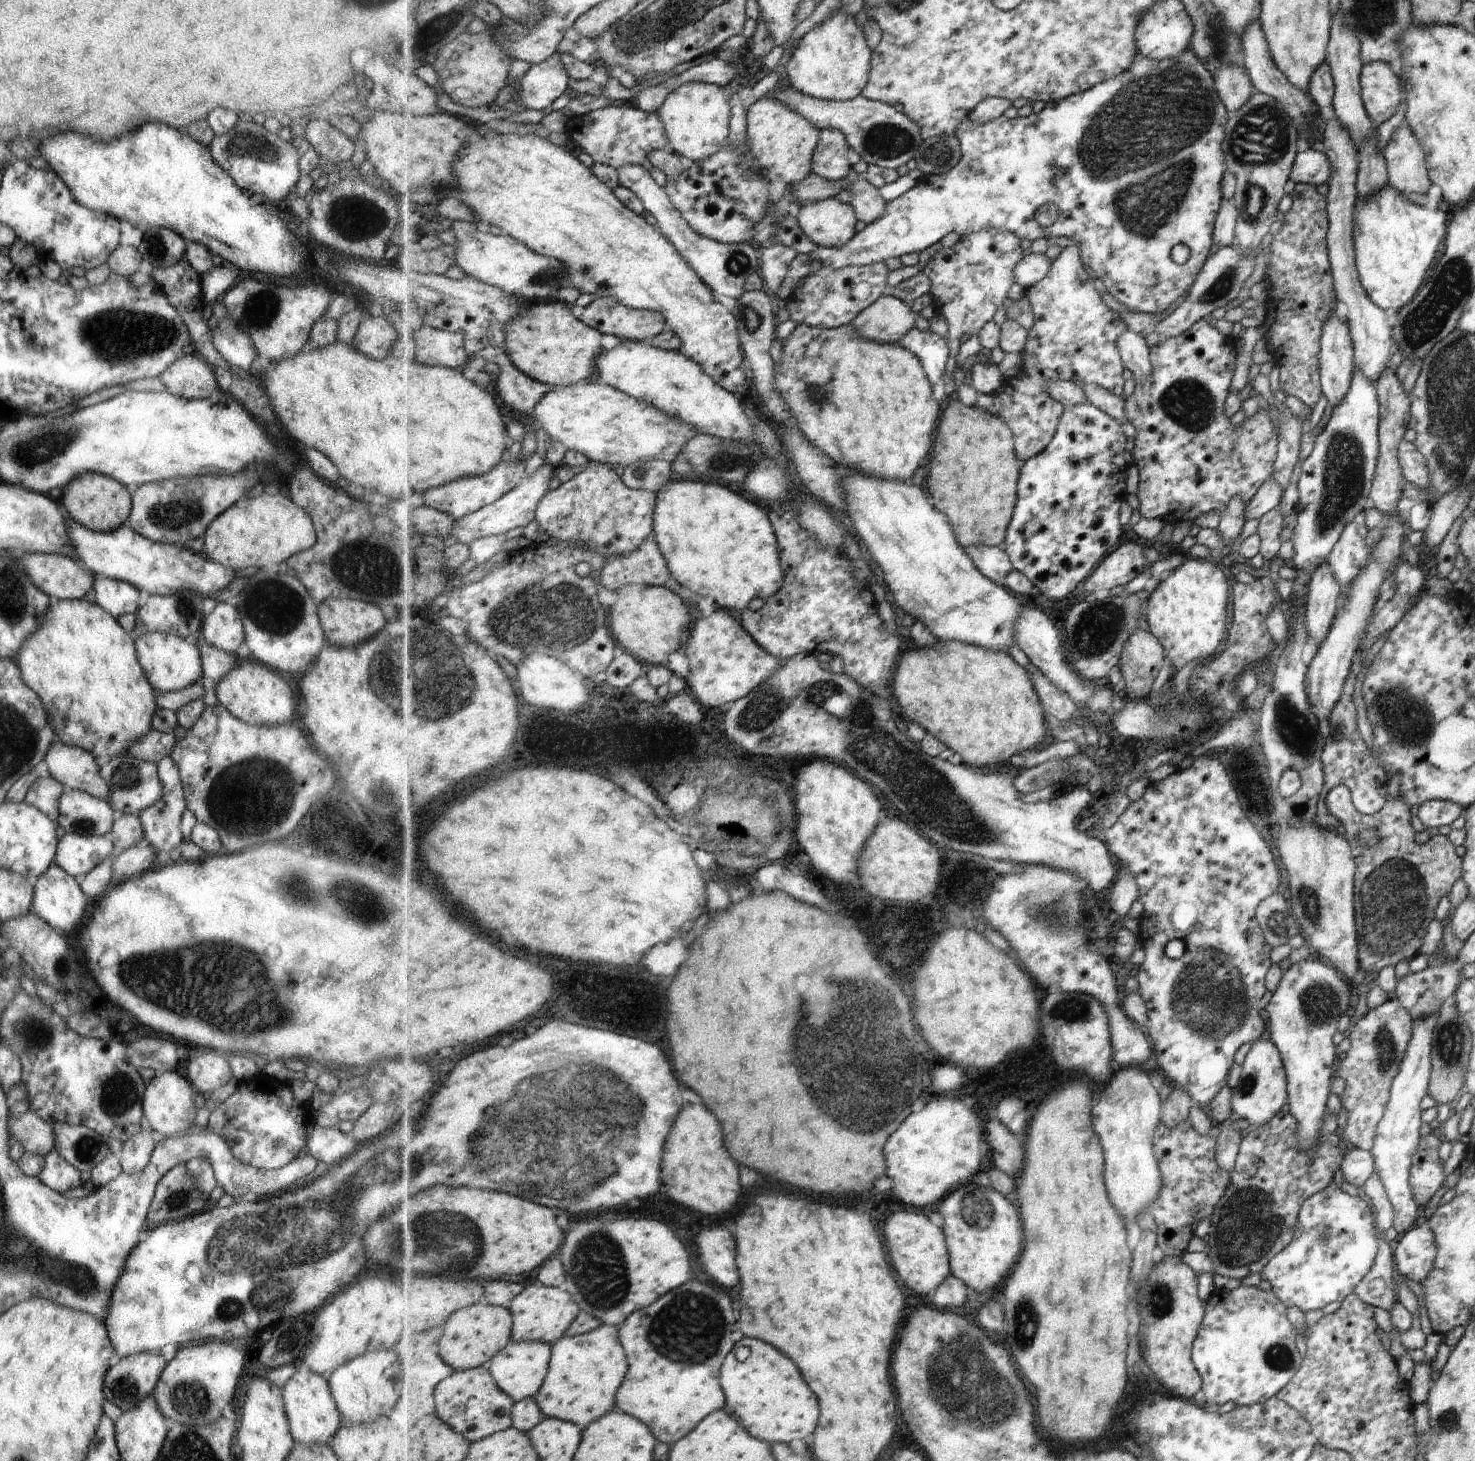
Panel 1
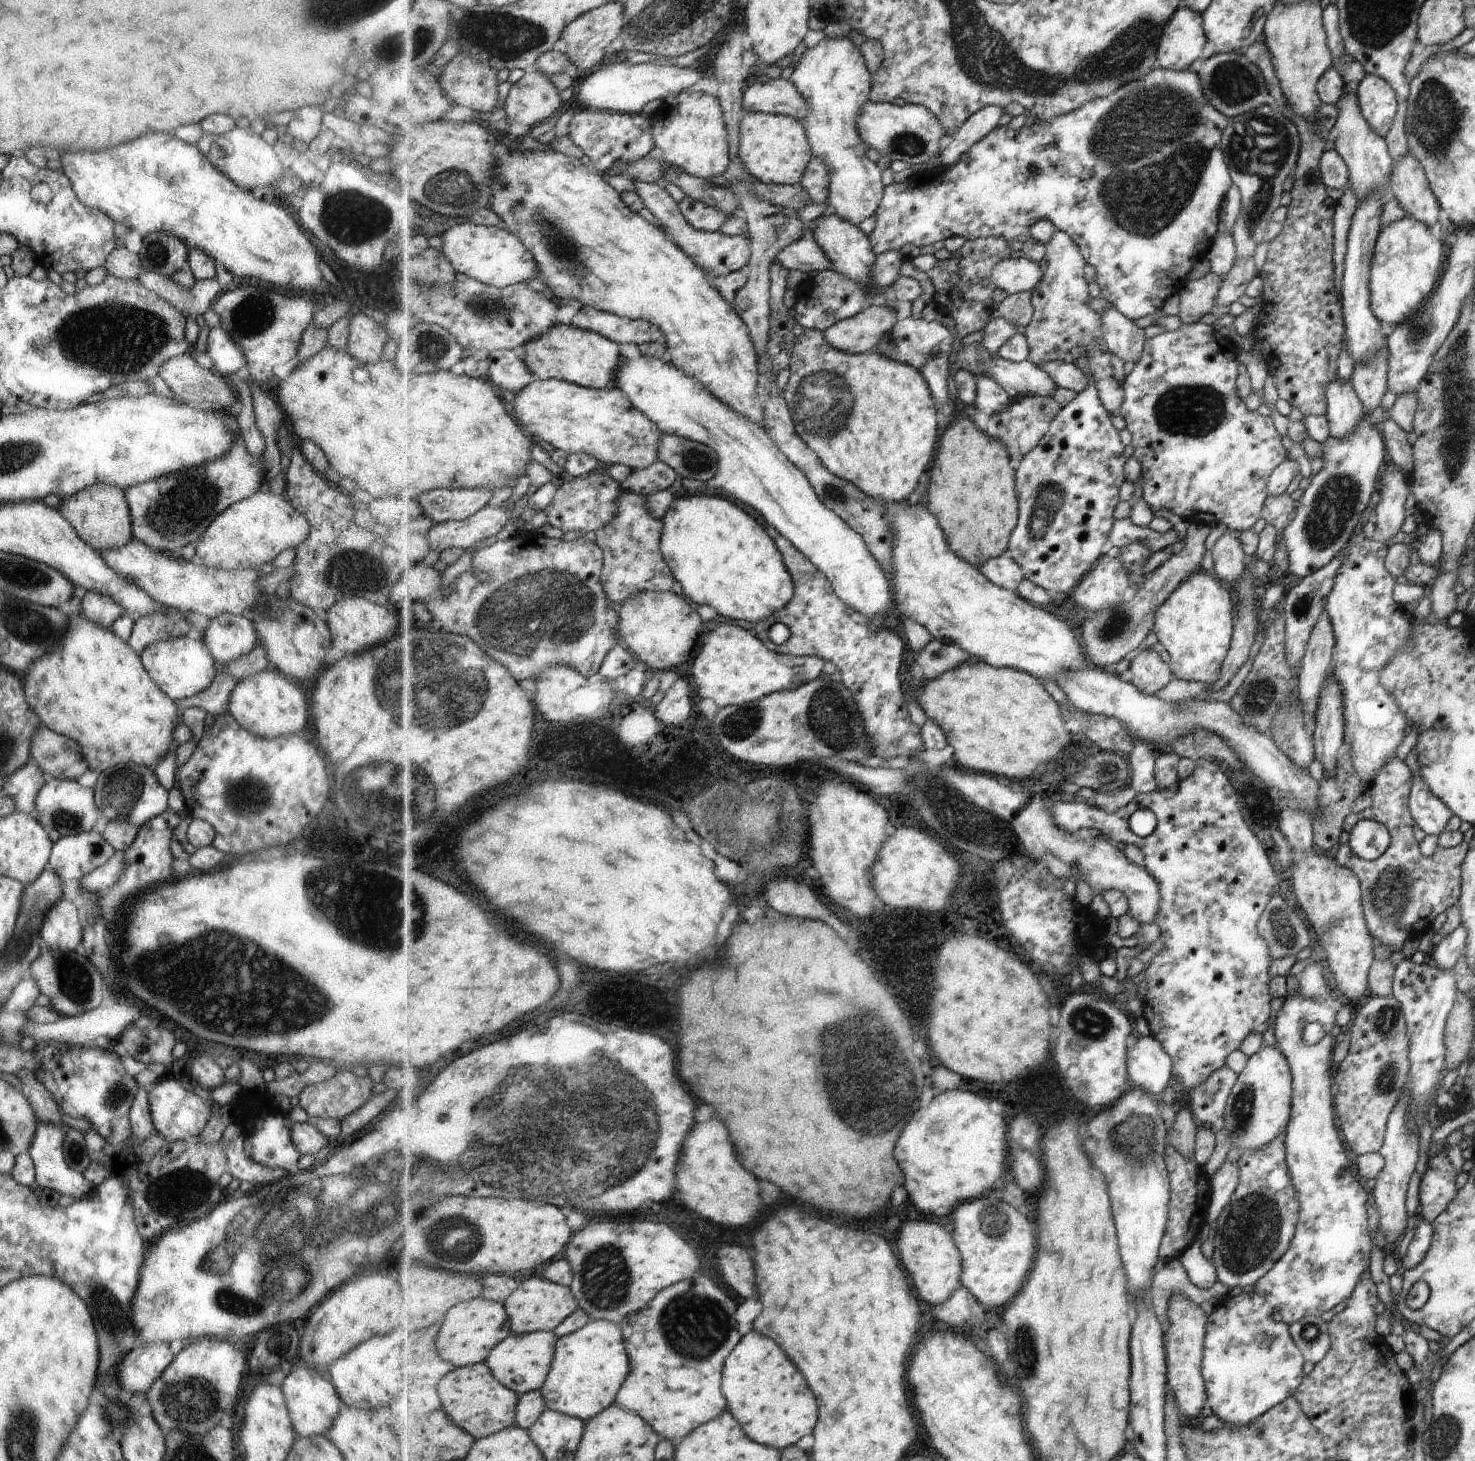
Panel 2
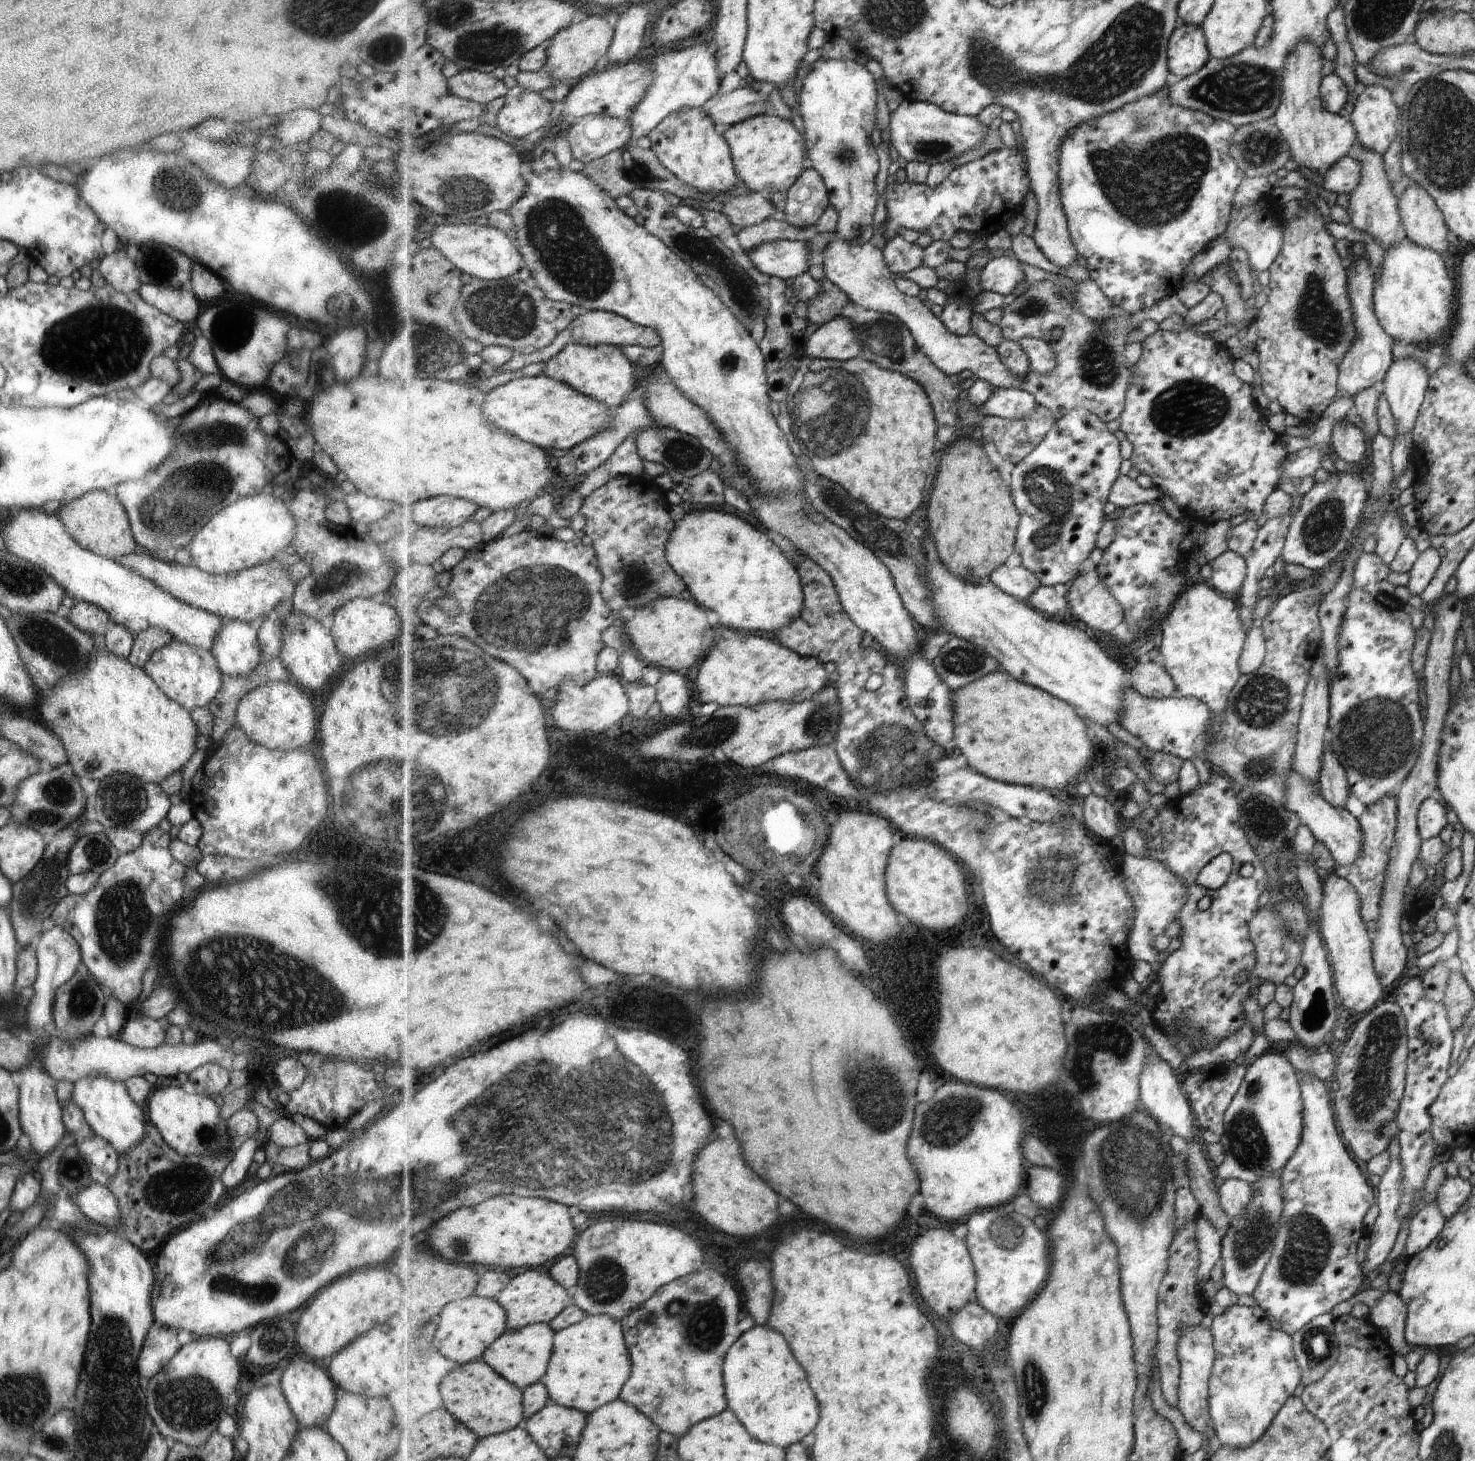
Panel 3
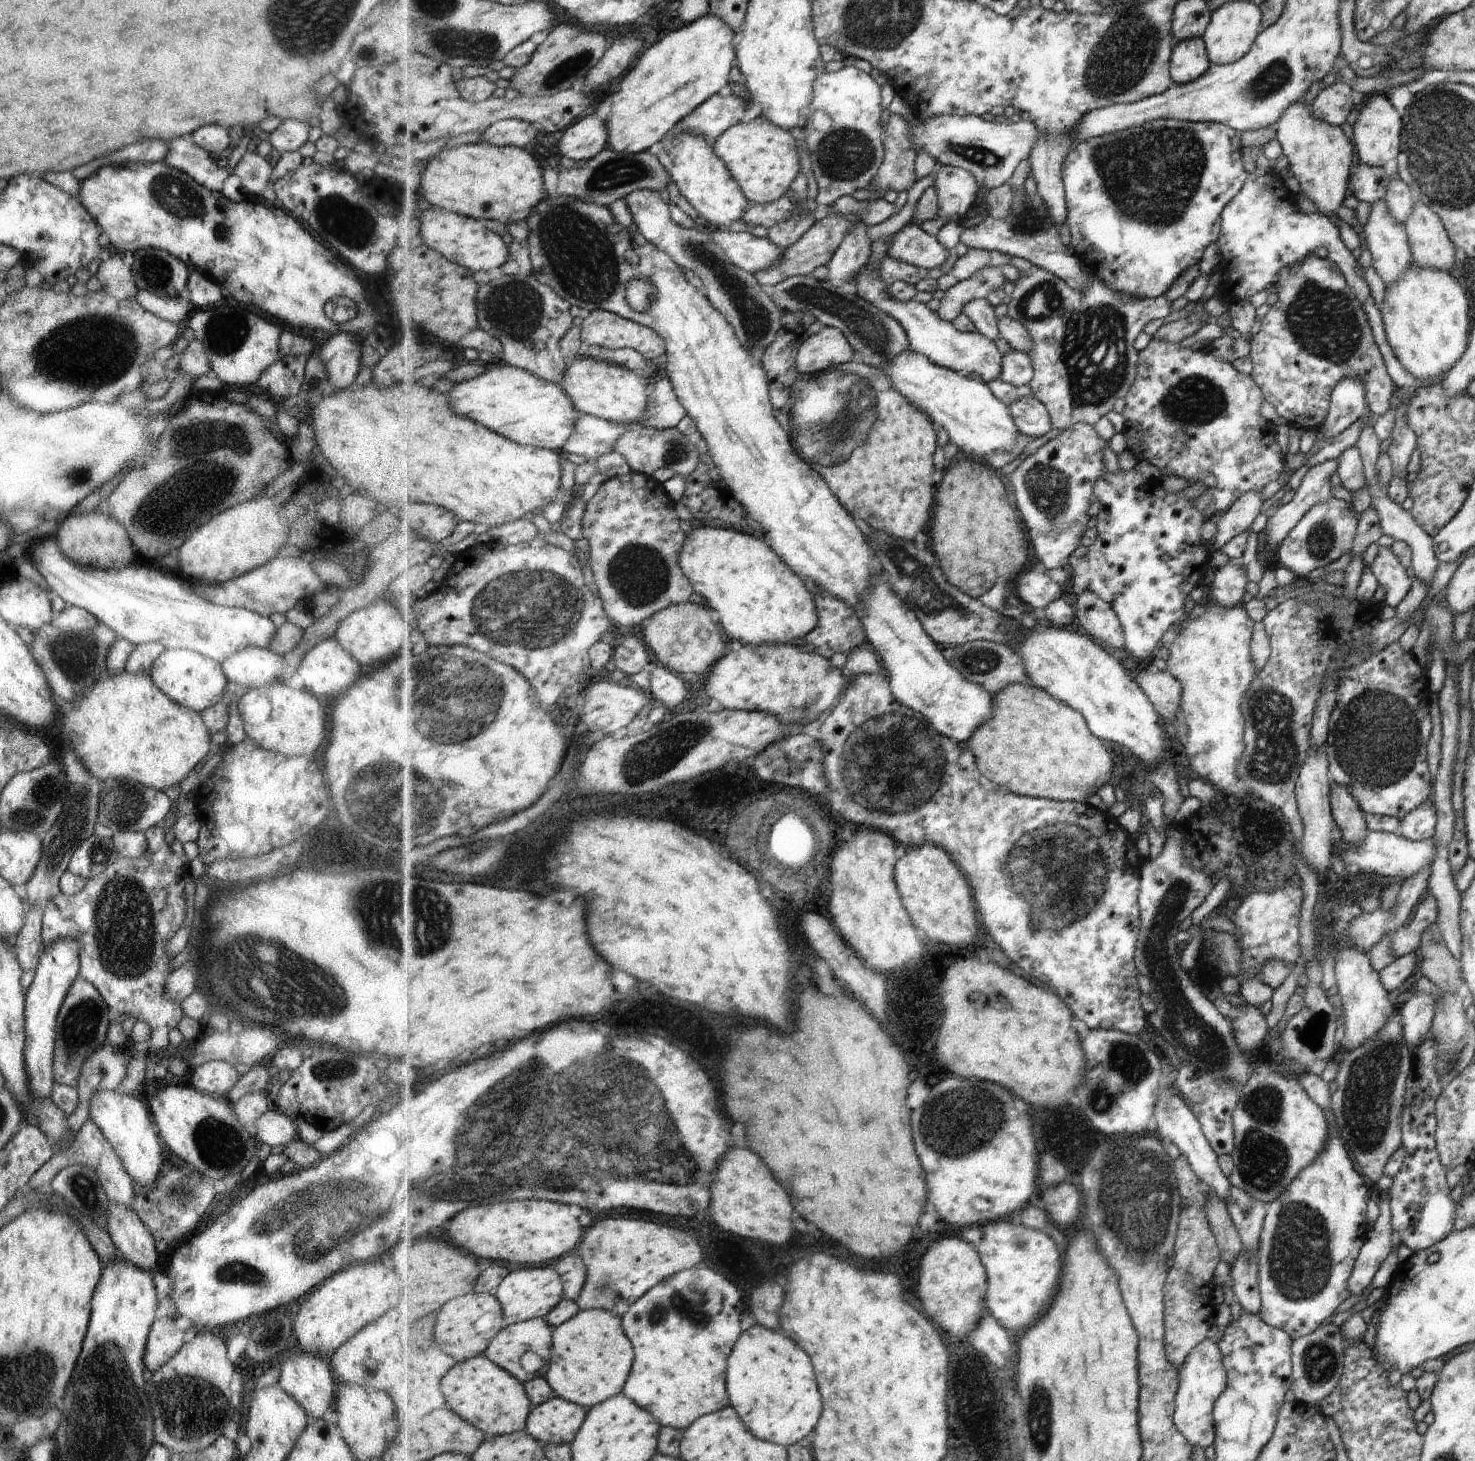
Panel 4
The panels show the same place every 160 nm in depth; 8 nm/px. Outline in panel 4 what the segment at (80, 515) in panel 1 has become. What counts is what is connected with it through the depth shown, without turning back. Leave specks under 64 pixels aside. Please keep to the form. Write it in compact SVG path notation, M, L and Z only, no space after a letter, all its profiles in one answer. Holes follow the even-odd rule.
M95 510L86 516L67 514L61 517L59 526L56 532L59 550L80 566L90 566L100 570L120 569L129 566L133 560L135 552L126 528L104 513Z

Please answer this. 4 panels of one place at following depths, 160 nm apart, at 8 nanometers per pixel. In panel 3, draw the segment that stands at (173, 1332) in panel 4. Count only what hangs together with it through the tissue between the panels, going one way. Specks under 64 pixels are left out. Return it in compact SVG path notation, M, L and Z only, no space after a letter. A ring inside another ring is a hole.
M158 1324L150 1326L144 1339L139 1357L137 1358L140 1376L152 1378L164 1368L172 1357L180 1350L176 1330L158 1328Z

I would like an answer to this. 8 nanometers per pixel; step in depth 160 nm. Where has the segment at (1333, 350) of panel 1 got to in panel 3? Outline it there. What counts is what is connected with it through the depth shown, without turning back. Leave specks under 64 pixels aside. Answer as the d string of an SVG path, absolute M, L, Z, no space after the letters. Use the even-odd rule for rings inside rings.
M1346 421L1338 422L1334 426L1331 442L1338 458L1348 464L1361 464L1365 461L1364 434L1354 424Z

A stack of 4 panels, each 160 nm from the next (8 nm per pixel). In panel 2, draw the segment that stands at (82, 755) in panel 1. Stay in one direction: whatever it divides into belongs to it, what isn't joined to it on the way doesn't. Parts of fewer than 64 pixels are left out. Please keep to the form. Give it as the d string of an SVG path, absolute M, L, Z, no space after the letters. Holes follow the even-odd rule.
M43 725L36 728L28 750L30 758L40 766L41 771L55 778L76 781L76 778L89 770L74 740Z

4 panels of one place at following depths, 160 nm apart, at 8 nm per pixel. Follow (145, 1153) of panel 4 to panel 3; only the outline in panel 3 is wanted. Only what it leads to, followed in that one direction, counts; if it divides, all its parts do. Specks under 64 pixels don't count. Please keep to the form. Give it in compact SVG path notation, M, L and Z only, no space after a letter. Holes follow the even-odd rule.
M80 1078L74 1083L70 1098L82 1112L94 1134L114 1146L119 1154L132 1150L144 1140L146 1121L141 1105L137 1105L128 1091L125 1082L114 1082L106 1078Z

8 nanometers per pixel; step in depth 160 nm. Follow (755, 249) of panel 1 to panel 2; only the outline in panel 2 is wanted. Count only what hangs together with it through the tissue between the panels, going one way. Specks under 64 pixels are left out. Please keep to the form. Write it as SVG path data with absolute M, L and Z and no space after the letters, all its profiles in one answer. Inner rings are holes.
M636 182L638 193L645 201L645 206L664 224L664 228L676 238L676 243L707 272L716 276L728 276L732 272L746 268L753 256L753 241L749 234L724 236L722 232L705 232L694 228L682 213L680 203L676 202L664 188L652 182Z

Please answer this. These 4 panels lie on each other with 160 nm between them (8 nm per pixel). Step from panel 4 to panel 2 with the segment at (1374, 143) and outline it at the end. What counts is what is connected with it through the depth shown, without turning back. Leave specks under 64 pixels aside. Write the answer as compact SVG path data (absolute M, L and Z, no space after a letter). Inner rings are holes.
M1368 73L1358 86L1356 100L1366 124L1384 138L1397 114L1398 100L1390 84L1380 76Z

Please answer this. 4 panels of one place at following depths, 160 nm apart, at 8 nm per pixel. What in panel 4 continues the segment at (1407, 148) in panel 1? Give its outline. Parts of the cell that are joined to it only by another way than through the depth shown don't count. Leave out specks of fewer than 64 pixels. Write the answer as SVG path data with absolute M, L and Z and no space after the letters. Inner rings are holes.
M1415 202L1412 214L1406 218L1404 231L1416 266L1447 273L1454 270L1454 244L1440 218L1428 206Z

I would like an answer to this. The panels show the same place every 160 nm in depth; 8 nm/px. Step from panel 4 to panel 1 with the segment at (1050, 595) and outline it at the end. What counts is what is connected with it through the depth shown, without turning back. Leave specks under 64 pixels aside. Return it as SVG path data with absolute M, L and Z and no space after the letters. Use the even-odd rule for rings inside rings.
M979 544L966 547L966 552L973 557L977 567L993 581L1004 585L1005 578L1015 568L1004 546Z

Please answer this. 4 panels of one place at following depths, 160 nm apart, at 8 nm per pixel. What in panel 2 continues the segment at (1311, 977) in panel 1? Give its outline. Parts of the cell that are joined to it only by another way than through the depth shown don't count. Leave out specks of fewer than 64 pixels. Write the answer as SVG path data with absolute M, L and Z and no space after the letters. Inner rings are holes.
M1299 992L1287 995L1273 1018L1273 1029L1278 1042L1277 1048L1284 1054L1292 1074L1292 1108L1290 1108L1290 1124L1284 1136L1285 1160L1290 1170L1292 1185L1296 1190L1296 1200L1299 1206L1299 1218L1296 1224L1294 1238L1284 1252L1284 1256L1262 1276L1254 1286L1254 1294L1266 1297L1271 1294L1278 1300L1279 1319L1290 1326L1308 1316L1321 1317L1341 1302L1350 1299L1352 1292L1362 1274L1369 1270L1372 1240L1368 1232L1368 1216L1366 1204L1371 1202L1370 1191L1359 1178L1352 1175L1347 1148L1341 1137L1340 1130L1334 1124L1334 1110L1330 1086L1332 1075L1329 1063L1332 1062L1334 1038L1324 1034L1324 1038L1310 1046L1302 1034L1308 1024L1334 1024L1336 1013L1326 1000L1320 998L1304 998Z

